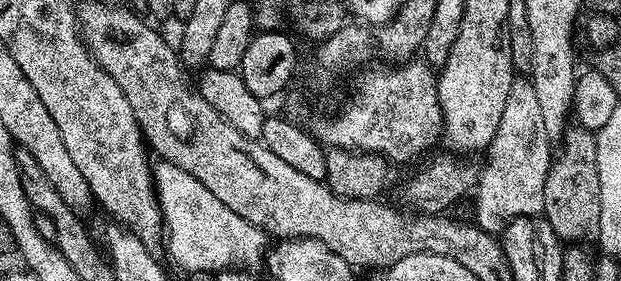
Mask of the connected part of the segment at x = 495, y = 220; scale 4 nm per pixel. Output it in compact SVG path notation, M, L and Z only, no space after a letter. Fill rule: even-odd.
M502 122L488 144L482 168L478 171L474 221L483 230L502 231L512 220L523 220L526 214L543 213L542 192L552 155L545 146L546 139L538 128L528 122Z

